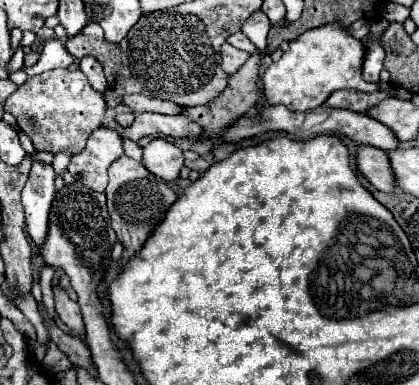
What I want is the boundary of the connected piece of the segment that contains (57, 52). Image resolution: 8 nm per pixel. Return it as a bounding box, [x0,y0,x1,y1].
[23,38,75,76]

